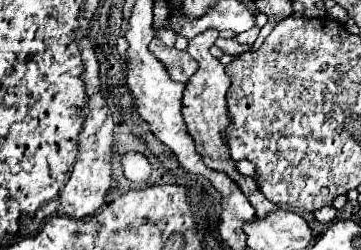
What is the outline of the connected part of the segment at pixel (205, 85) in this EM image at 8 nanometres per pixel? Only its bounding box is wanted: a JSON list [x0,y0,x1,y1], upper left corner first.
[182,29,274,217]

